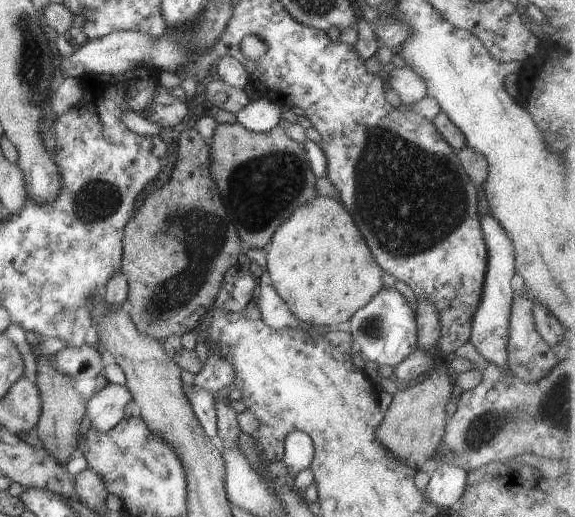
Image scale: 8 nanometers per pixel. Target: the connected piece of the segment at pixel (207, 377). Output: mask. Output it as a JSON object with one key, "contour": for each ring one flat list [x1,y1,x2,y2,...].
{"contour":[[209,348,208,357,200,373,194,376,194,385,214,394,235,383,234,367,218,355,218,349]]}

